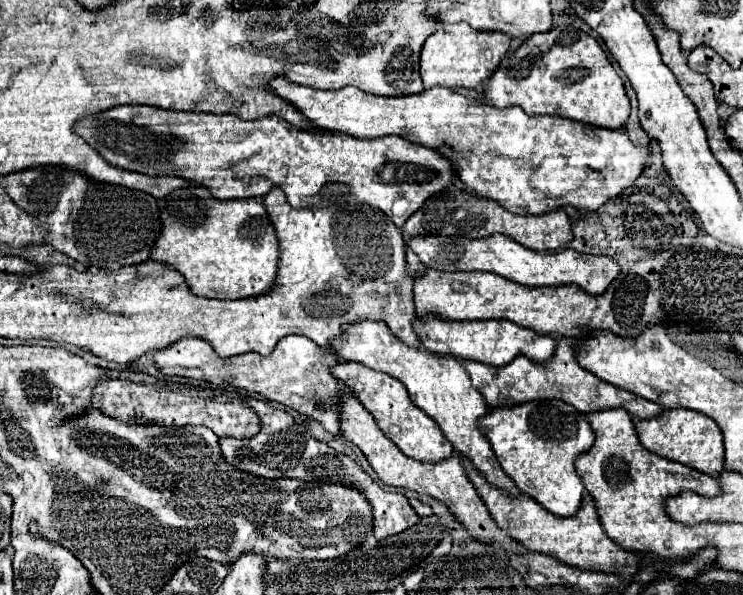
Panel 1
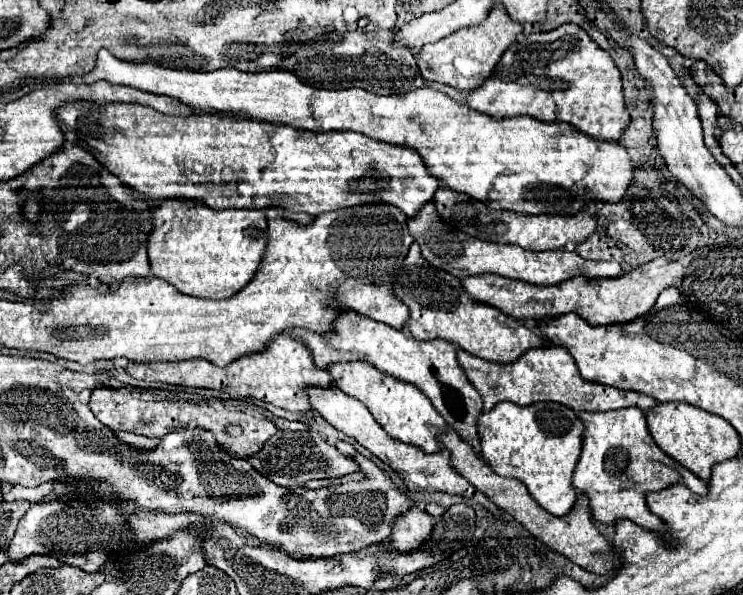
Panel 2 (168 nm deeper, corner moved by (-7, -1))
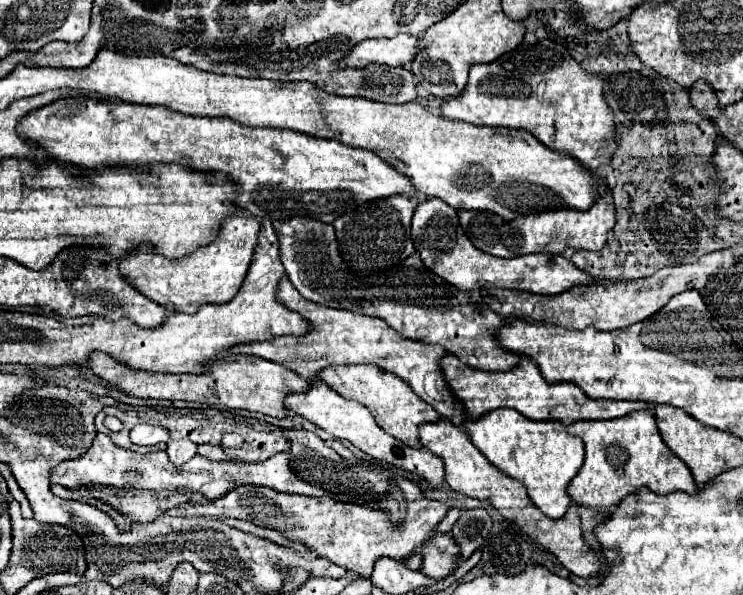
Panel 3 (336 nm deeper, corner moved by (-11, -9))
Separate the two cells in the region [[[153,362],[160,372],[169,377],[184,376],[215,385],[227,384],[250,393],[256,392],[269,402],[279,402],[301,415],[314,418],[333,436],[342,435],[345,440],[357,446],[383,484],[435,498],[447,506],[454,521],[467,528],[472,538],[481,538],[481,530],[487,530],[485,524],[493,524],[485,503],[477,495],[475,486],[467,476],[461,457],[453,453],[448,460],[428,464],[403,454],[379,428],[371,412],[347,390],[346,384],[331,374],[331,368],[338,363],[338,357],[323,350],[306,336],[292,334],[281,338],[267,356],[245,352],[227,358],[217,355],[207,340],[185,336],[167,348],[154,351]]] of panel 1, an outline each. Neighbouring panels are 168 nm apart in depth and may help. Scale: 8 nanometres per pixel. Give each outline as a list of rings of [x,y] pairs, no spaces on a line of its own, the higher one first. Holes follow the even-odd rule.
[[[292,334],[281,338],[271,354],[262,356],[257,352],[245,352],[221,358],[215,352],[215,349],[207,343],[207,340],[197,336],[185,336],[177,340],[174,344],[170,344],[167,348],[154,351],[153,362],[155,367],[167,376],[181,376],[191,378],[193,380],[206,381],[211,384],[221,385],[227,384],[235,388],[245,389],[248,392],[256,392],[269,402],[279,402],[284,404],[288,409],[293,409],[301,415],[314,418],[322,424],[327,432],[333,436],[341,436],[341,406],[342,393],[347,390],[346,384],[338,380],[331,374],[331,368],[338,363],[338,357],[330,354],[327,350],[323,350],[321,346],[315,344],[313,340],[306,336]]]
[[[348,390],[342,393],[341,424],[342,437],[363,452],[364,458],[367,458],[367,462],[375,470],[375,474],[383,484],[388,484],[390,487],[398,486],[435,498],[447,506],[454,521],[457,521],[463,528],[467,528],[467,532],[472,538],[473,536],[481,538],[481,530],[487,530],[485,524],[487,522],[493,524],[492,516],[487,511],[483,500],[477,495],[475,486],[469,480],[463,467],[461,457],[456,453],[453,453],[448,460],[436,462],[436,464],[409,458],[386,436],[373,419],[371,412],[367,411],[361,401]]]

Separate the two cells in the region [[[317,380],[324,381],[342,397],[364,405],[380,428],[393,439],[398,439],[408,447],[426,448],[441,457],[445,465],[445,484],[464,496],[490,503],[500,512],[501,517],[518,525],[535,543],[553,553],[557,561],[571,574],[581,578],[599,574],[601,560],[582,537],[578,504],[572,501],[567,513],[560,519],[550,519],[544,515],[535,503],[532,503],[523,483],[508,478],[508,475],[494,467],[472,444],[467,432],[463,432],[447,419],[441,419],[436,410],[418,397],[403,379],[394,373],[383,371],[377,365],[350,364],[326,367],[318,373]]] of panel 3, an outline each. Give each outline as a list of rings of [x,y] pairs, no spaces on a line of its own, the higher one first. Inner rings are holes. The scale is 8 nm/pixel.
[[[331,365],[318,373],[317,380],[324,381],[330,389],[342,397],[364,405],[372,413],[380,428],[408,447],[423,448],[419,436],[420,427],[426,423],[435,423],[440,419],[436,410],[418,397],[403,379],[394,373],[383,371],[377,365]]]
[[[440,418],[435,423],[422,425],[419,436],[423,448],[441,457],[445,465],[445,484],[448,484],[453,491],[490,503],[493,508],[500,512],[501,517],[518,525],[520,530],[531,537],[535,543],[553,553],[557,557],[557,561],[571,574],[581,578],[595,577],[599,574],[601,560],[597,553],[588,547],[588,543],[582,537],[578,504],[572,501],[570,508],[563,517],[550,519],[550,517],[540,512],[535,503],[532,503],[523,483],[508,478],[508,475],[494,467],[472,444],[467,432],[463,432],[447,419]]]

